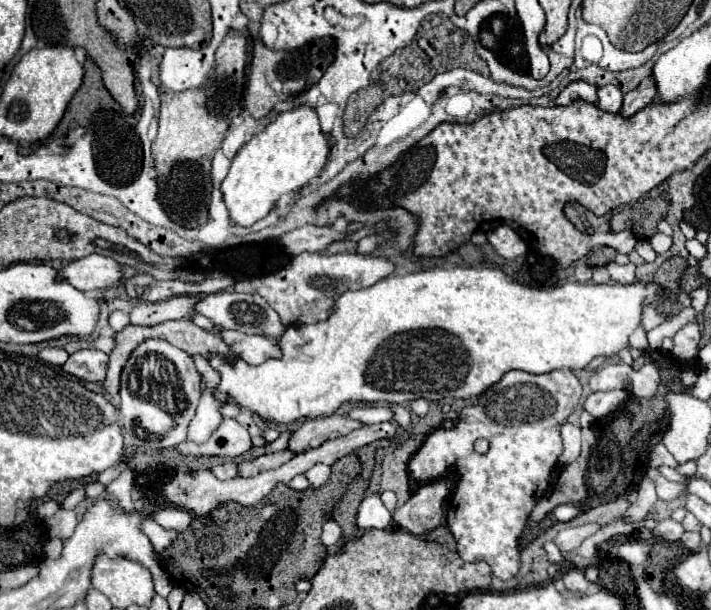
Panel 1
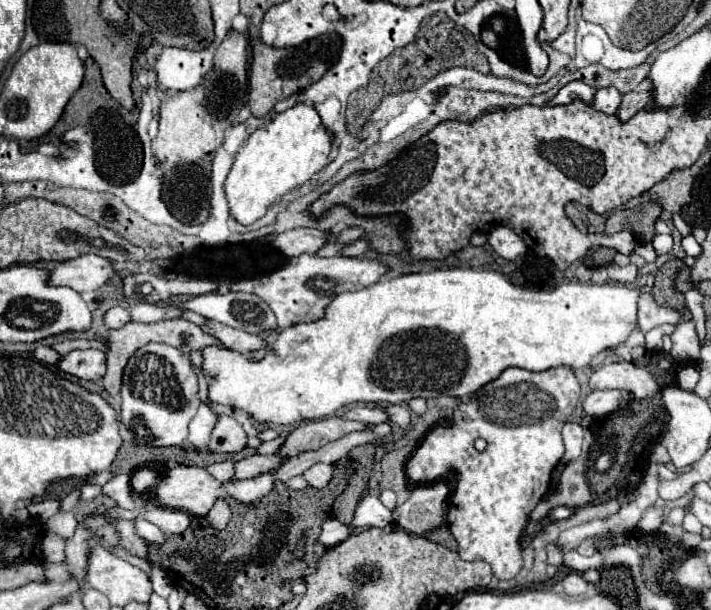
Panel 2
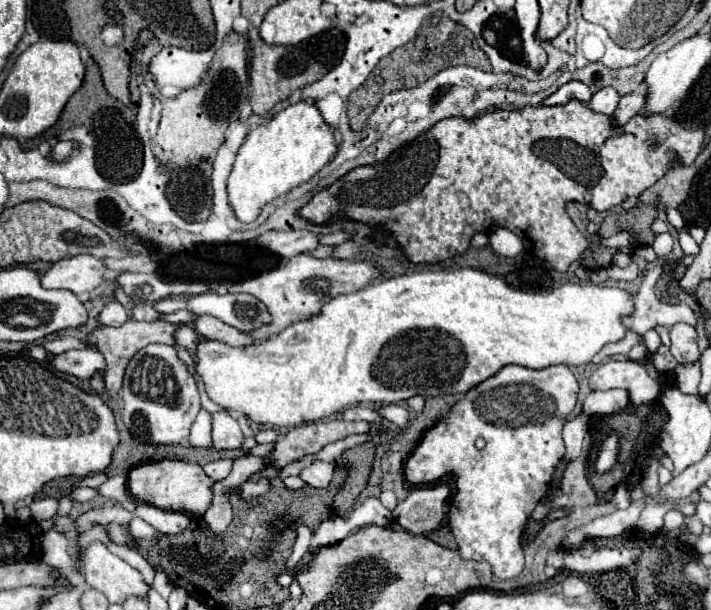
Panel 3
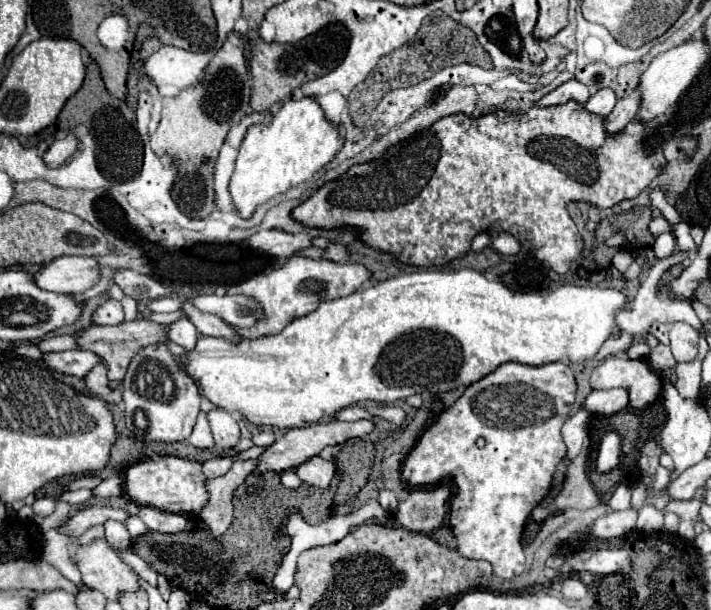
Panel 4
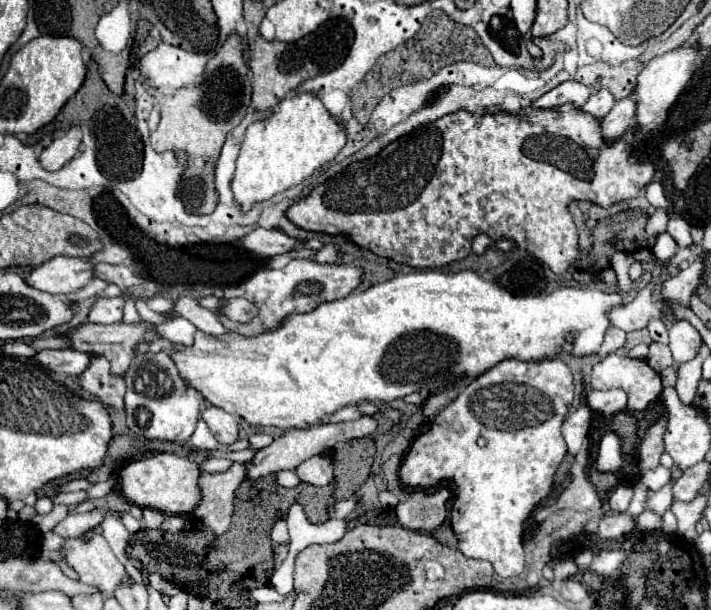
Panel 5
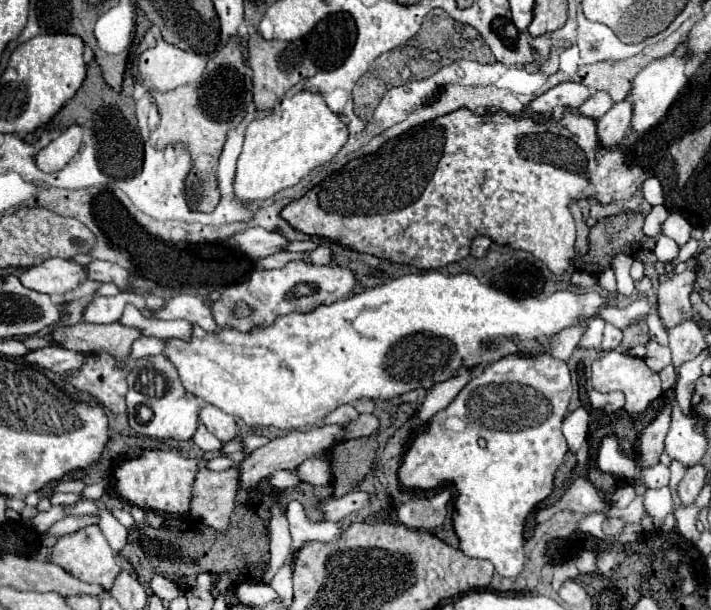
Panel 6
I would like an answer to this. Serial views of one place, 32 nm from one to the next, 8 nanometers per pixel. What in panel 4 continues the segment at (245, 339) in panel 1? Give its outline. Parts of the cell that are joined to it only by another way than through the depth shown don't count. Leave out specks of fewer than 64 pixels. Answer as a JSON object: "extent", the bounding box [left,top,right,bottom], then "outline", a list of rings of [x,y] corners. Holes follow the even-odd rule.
{"extent":[180,300,238,340],"outline":[[[184,300],[180,310],[198,328],[198,332],[202,332],[206,336],[216,336],[216,338],[238,340],[238,334],[232,328],[228,328],[228,324],[224,324],[218,316],[212,316],[210,312],[200,312],[198,308],[192,308],[192,300]]]}

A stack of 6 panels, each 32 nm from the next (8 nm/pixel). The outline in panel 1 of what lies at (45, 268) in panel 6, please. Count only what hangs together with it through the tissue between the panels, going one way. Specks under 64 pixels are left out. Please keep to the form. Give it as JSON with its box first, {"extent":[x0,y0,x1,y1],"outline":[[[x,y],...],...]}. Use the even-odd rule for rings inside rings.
{"extent":[58,254,122,292],"outline":[[[90,254],[72,260],[62,268],[58,268],[58,272],[60,272],[60,280],[68,280],[68,284],[72,284],[76,290],[82,292],[118,286],[118,282],[122,280],[120,264],[100,254]]]}

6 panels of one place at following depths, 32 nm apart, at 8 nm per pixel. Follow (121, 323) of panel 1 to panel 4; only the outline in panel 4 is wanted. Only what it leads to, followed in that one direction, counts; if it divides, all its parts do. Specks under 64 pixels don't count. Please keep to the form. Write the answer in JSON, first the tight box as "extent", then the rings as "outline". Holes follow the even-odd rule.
{"extent":[92,298,124,324],"outline":[[[114,298],[102,300],[92,314],[92,322],[94,324],[120,324],[120,322],[124,322],[122,304]]]}

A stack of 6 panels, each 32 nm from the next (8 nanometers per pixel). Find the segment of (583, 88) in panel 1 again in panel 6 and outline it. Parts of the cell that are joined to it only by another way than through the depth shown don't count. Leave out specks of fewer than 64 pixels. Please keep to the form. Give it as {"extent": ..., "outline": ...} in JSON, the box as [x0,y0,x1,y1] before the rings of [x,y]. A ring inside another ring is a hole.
{"extent":[526,82,590,120],"outline":[[[562,82],[554,86],[552,90],[548,90],[546,94],[534,98],[526,106],[526,110],[538,116],[548,116],[552,120],[558,120],[566,112],[576,110],[588,96],[590,96],[590,90],[586,86],[576,84],[576,82]]]}

